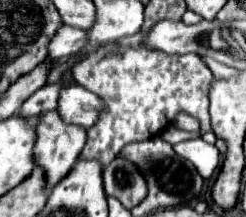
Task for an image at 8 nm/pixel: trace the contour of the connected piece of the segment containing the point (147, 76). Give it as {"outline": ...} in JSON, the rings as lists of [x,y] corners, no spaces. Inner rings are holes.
{"outline":[[[108,43],[98,51],[84,55],[84,59],[72,67],[72,77],[78,85],[96,93],[104,101],[98,121],[86,129],[88,141],[80,159],[96,159],[104,167],[114,161],[114,155],[122,149],[122,145],[160,135],[180,111],[198,117],[202,133],[210,131],[208,93],[214,77],[206,63],[194,53],[168,55],[164,51],[150,49],[148,45],[134,49]]]}

